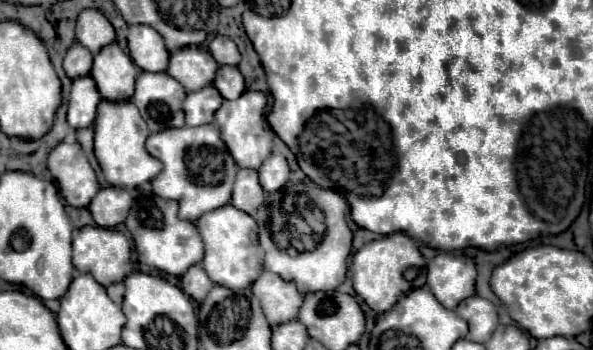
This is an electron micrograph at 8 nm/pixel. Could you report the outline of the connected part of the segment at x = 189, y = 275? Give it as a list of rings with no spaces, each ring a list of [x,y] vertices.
[[[192,265],[182,275],[182,291],[190,295],[194,301],[200,303],[210,289],[212,289],[212,281],[206,277],[206,271],[202,269],[202,265]]]

